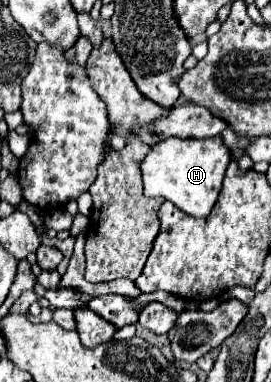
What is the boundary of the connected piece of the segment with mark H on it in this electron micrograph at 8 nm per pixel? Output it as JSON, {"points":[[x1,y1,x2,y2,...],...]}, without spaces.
{"points":[[220,137,212,139,164,139,152,147,142,159,140,171,146,197,164,197,194,217,206,217,222,189,222,179,228,163,232,161,228,147]]}

